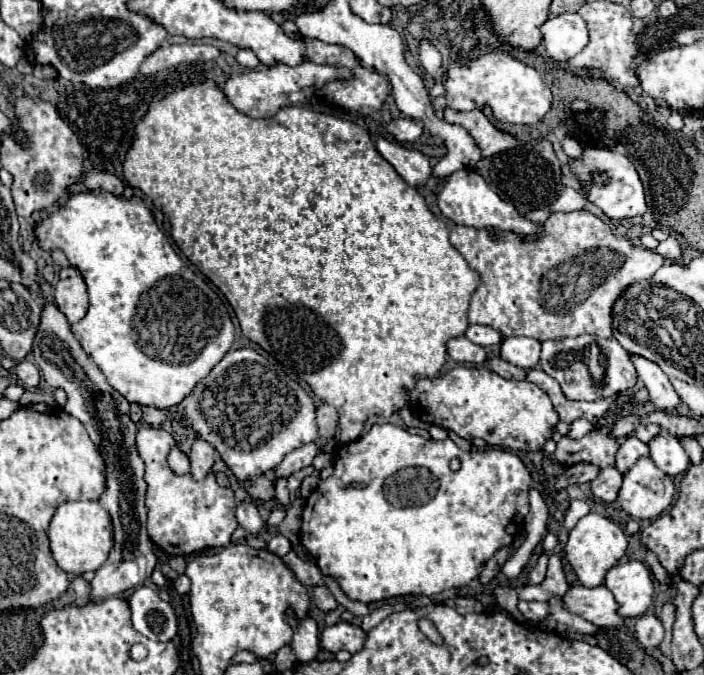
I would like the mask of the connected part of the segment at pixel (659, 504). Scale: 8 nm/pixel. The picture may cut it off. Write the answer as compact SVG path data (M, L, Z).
M639 458L623 476L617 504L637 520L655 520L673 502L673 478L661 472L651 458Z

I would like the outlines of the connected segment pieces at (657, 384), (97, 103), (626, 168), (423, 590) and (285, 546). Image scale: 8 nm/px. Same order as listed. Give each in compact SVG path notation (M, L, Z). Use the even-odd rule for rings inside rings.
M631 356L631 360L633 360L635 368L637 368L639 378L643 380L645 388L651 394L651 404L657 410L673 412L681 404L681 398L673 390L667 374L655 362L649 362L649 360L641 358L641 356Z
M227 54L227 56L219 56L217 60L181 64L177 68L149 74L149 76L139 74L135 80L121 84L117 88L109 88L109 90L89 88L85 84L73 84L69 80L57 78L55 80L57 94L59 94L57 110L59 110L59 116L77 134L77 138L85 150L83 158L89 160L91 166L111 172L123 180L123 160L133 142L133 130L145 118L147 108L153 98L161 100L161 98L169 96L173 90L181 90L191 84L201 84L205 80L217 80L217 86L221 86L221 82L225 82L229 76L233 76L237 72L239 72L239 64L235 62L235 58L229 58L229 54Z
M583 144L583 154L579 158L571 158L569 168L571 168L573 176L579 180L579 184L583 186L587 200L591 204L595 204L611 220L635 218L635 216L643 216L647 212L643 182L641 182L637 170L635 170L635 164L627 156L617 154L609 148ZM601 174L607 176L607 184L599 186L599 184L595 184L595 178L601 176Z
M373 424L373 428L359 440L345 444L339 448L337 458L335 458L335 472L327 478L321 480L321 484L317 486L317 490L313 492L313 500L307 500L307 508L309 512L303 514L303 522L301 522L301 544L311 552L311 556L315 558L319 570L325 576L333 576L337 580L337 584L341 586L341 590L357 602L381 602L387 598L395 598L395 596L437 596L439 592L447 590L447 588L461 588L467 586L471 580L475 580L481 570L483 564L503 546L503 544L511 544L513 536L517 532L517 516L525 516L527 508L529 508L529 488L531 488L531 474L525 468L525 464L521 462L519 456L515 456L513 452L507 450L471 450L471 452L463 452L455 446L455 442L451 438L445 440L427 440L421 436L413 436L407 430L393 426L393 424ZM453 458L459 458L461 468L459 472L451 472L449 462ZM361 482L363 488L357 488L355 484Z
M277 534L277 536L273 536L273 538L269 540L267 548L269 548L273 554L277 554L277 556L285 556L285 554L291 552L291 542L289 542L285 536Z

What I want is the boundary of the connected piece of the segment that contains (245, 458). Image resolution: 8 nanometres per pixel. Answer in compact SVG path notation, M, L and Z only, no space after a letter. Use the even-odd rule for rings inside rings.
M251 348L227 352L179 404L179 418L213 444L239 484L277 468L297 446L319 438L311 396Z

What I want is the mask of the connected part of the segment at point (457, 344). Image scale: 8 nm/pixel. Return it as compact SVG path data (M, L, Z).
M465 336L453 338L447 342L447 352L455 362L461 364L473 364L473 366L481 366L487 360L487 352L483 346L473 344L471 340L467 340Z

